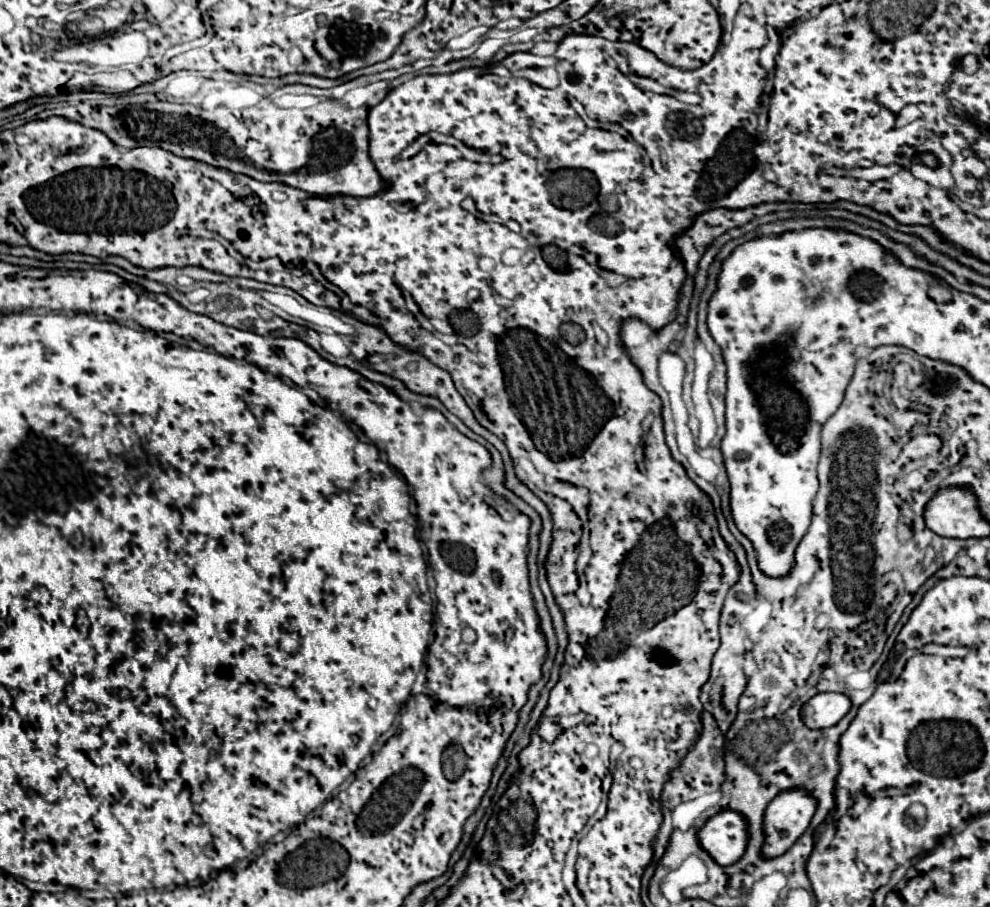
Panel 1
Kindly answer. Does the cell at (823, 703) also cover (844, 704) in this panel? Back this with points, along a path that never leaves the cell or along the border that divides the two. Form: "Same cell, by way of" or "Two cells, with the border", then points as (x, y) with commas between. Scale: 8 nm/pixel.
Same cell, by way of (824, 699)

